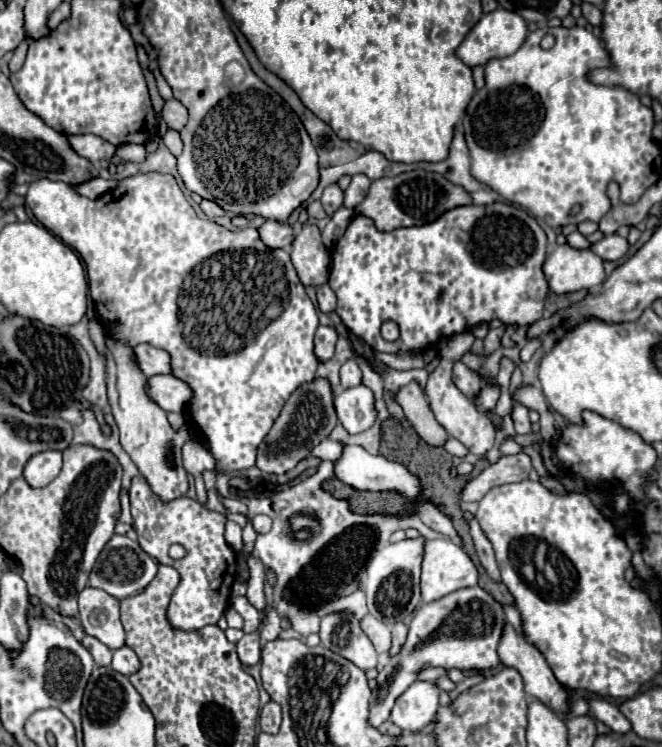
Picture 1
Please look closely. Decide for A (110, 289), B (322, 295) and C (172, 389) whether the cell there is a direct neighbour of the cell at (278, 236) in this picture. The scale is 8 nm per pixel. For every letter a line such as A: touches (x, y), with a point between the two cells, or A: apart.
A: touches (265, 244)
B: apart
C: apart

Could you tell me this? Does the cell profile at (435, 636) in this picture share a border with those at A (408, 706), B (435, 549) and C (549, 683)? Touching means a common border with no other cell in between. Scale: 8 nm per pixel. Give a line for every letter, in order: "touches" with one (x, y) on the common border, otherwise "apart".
A: touches (399, 696)
B: touches (449, 593)
C: touches (498, 644)

